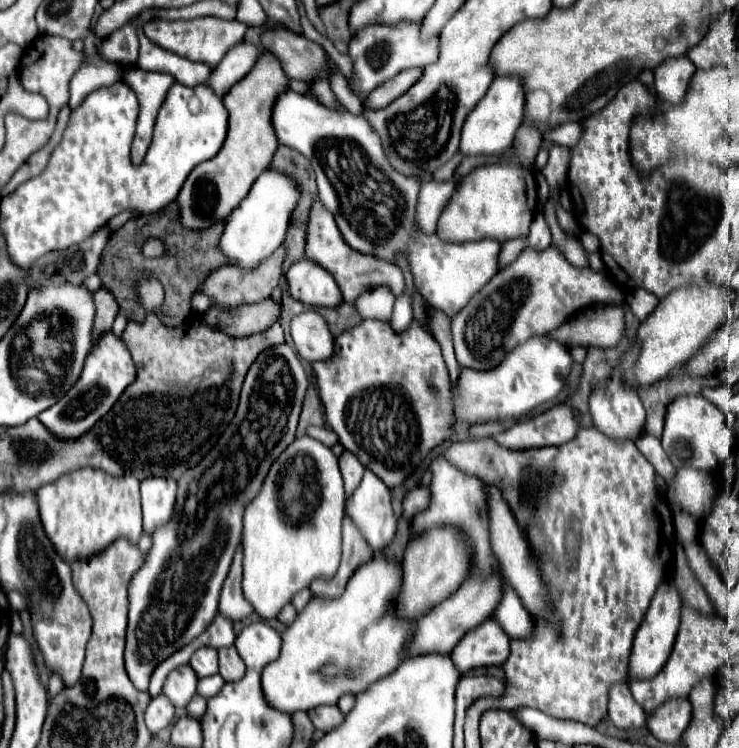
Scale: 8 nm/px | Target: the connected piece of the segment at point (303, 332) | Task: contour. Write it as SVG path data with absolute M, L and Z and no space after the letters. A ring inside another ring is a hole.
M306 311L292 319L292 339L306 361L326 361L334 353L334 337L316 311Z

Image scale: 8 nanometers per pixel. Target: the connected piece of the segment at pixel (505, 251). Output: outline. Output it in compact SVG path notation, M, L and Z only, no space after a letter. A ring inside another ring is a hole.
M524 239L504 241L504 243L502 243L502 249L500 249L500 261L498 261L498 267L502 269L502 267L510 265L510 263L518 257L518 253L520 253L524 247L526 247L526 241L524 241Z

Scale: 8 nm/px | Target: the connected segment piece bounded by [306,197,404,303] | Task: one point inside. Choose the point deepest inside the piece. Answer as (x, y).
(325, 245)

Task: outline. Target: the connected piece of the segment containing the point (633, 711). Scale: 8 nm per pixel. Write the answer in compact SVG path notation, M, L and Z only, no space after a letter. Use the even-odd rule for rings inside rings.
M612 685L608 701L608 717L620 729L644 727L648 713L634 701L628 685Z

